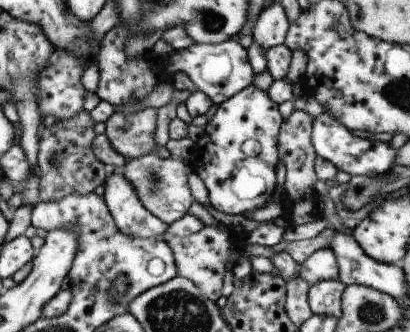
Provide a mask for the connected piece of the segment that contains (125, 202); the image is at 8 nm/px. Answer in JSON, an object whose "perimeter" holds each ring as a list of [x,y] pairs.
{"perimeter":[[[113,174],[106,179],[103,198],[118,231],[126,237],[158,237],[169,227],[142,205],[132,181],[124,175]]]}

